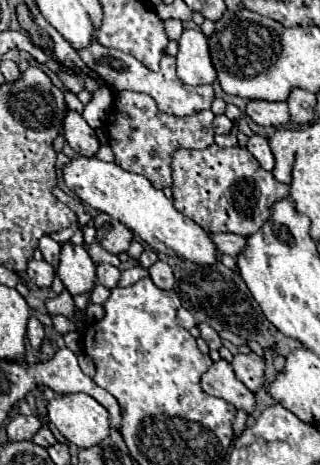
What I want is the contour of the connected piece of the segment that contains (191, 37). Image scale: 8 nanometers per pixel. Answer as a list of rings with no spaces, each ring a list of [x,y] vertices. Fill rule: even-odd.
[[[183,30],[177,50],[177,76],[189,84],[213,84],[217,78],[217,72],[209,58],[209,46],[207,38],[201,34],[201,30]]]

